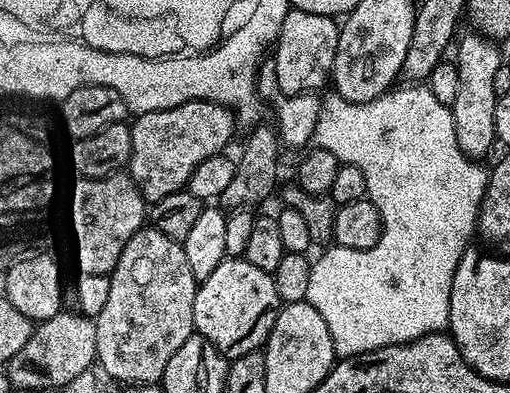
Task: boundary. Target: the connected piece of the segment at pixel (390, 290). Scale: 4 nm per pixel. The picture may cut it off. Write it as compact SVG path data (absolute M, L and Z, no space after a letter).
M402 84L402 87L399 85L397 88L391 88L386 91L386 93L379 96L379 98L374 98L370 102L349 102L344 98L339 98L337 96L328 97L323 101L322 111L319 116L319 123L316 124L314 136L313 136L313 145L315 147L322 147L327 149L328 152L332 152L336 155L339 161L342 164L347 166L355 166L360 168L364 172L364 180L366 181L366 197L369 198L372 204L376 204L376 208L380 212L382 217L382 240L380 245L373 250L343 250L339 249L338 254L330 254L327 258L314 258L313 266L311 268L311 276L309 279L309 287L305 301L308 301L312 304L312 308L316 308L316 312L320 312L320 316L324 316L324 324L328 324L328 332L332 332L332 344L334 345L335 355L339 359L343 358L355 358L358 354L366 354L370 350L379 350L385 346L395 346L396 344L404 344L405 342L414 342L417 338L423 338L429 334L441 334L447 329L450 325L450 301L452 300L452 276L456 276L456 268L460 264L460 260L464 256L466 250L471 249L472 243L470 242L476 238L476 231L478 230L478 213L482 207L482 201L484 200L484 192L486 191L486 185L490 179L487 167L482 167L483 163L481 161L472 159L462 151L460 144L458 143L456 136L456 124L454 123L454 112L451 107L440 104L440 100L436 100L436 96L432 96L429 85L426 84Z

